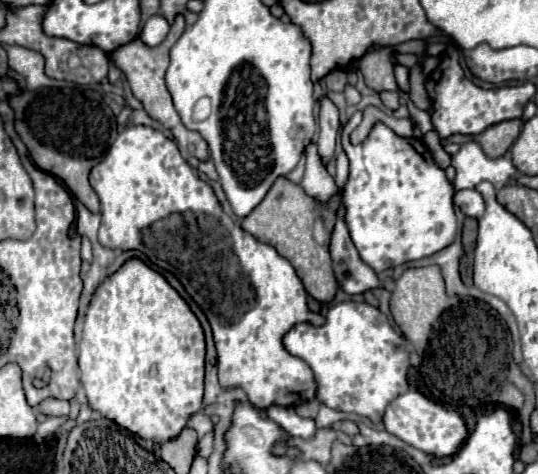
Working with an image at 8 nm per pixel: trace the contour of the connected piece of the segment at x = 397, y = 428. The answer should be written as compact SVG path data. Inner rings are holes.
M409 390L409 392L397 396L387 406L383 424L385 424L387 432L395 434L403 442L407 442L427 454L433 454L433 456L451 456L459 448L459 444L467 438L467 426L457 412L431 402L417 390Z

